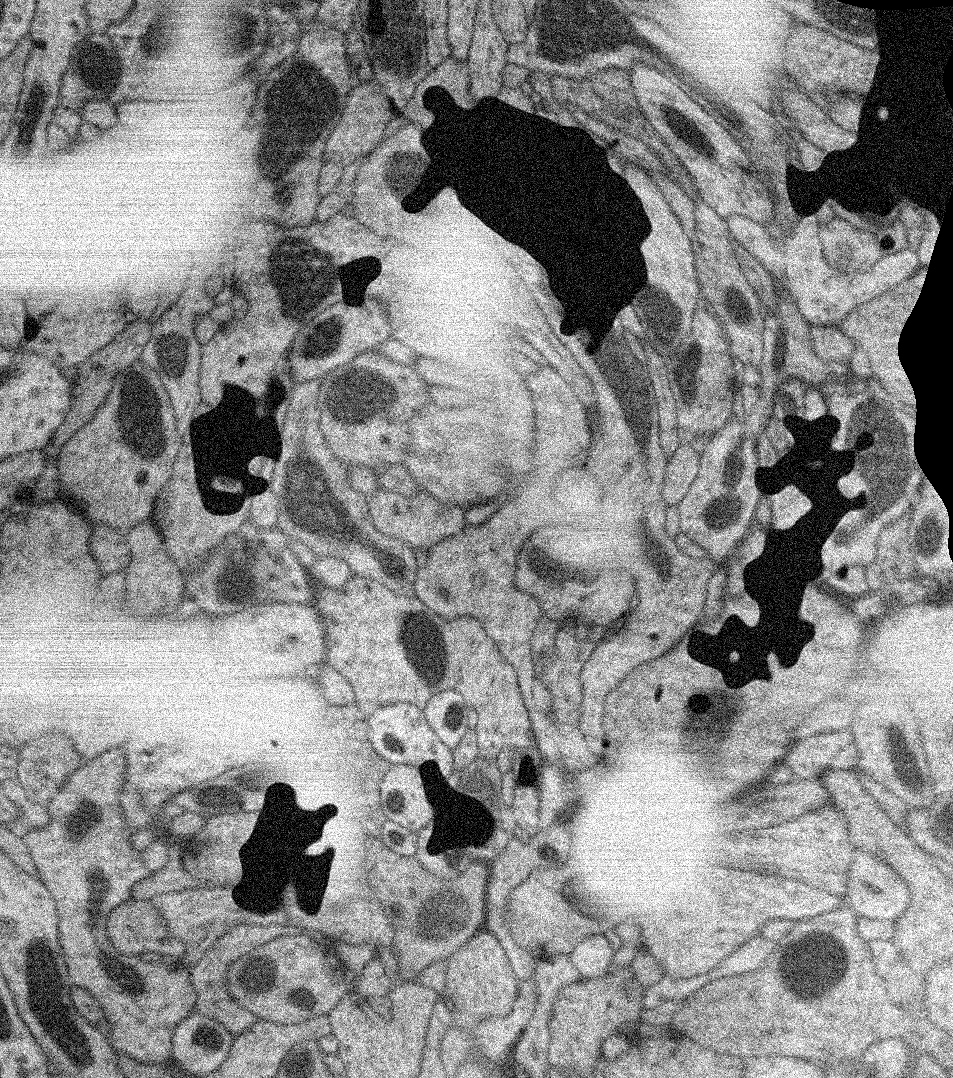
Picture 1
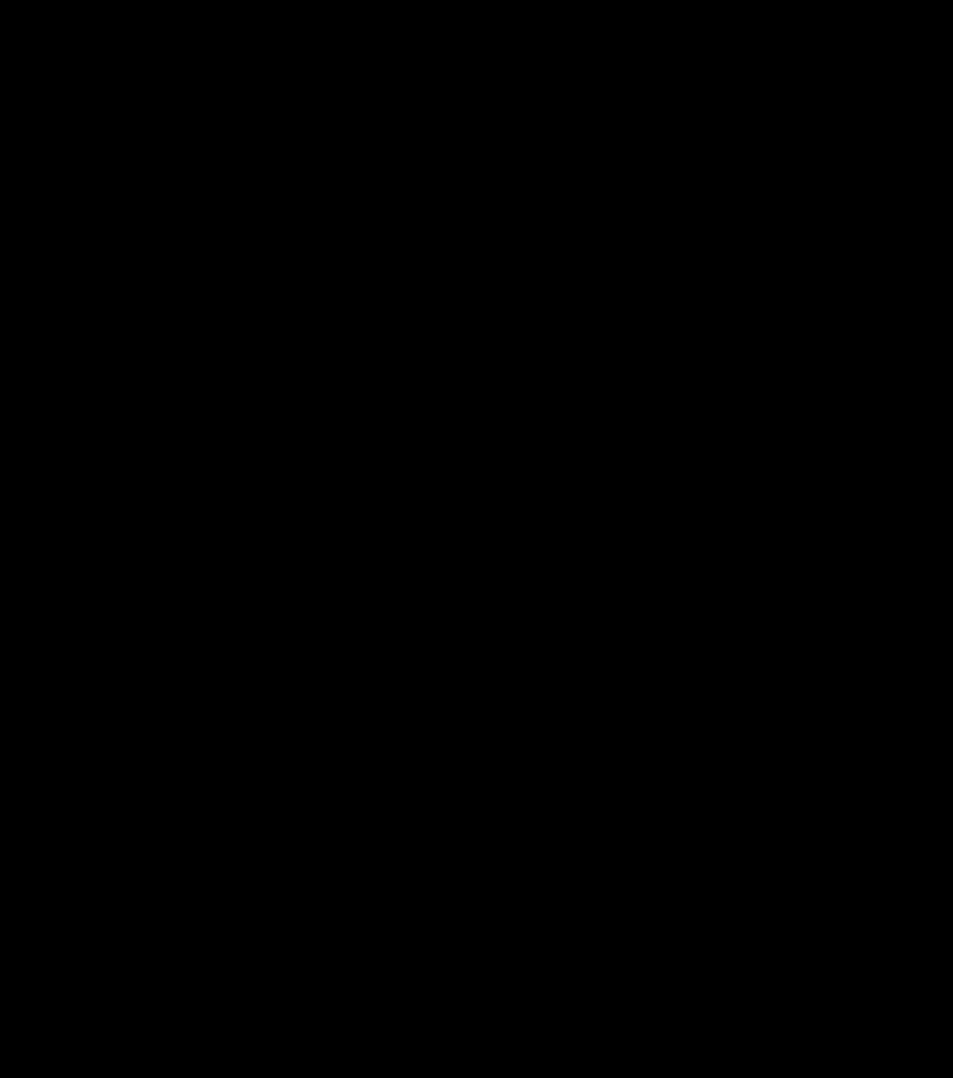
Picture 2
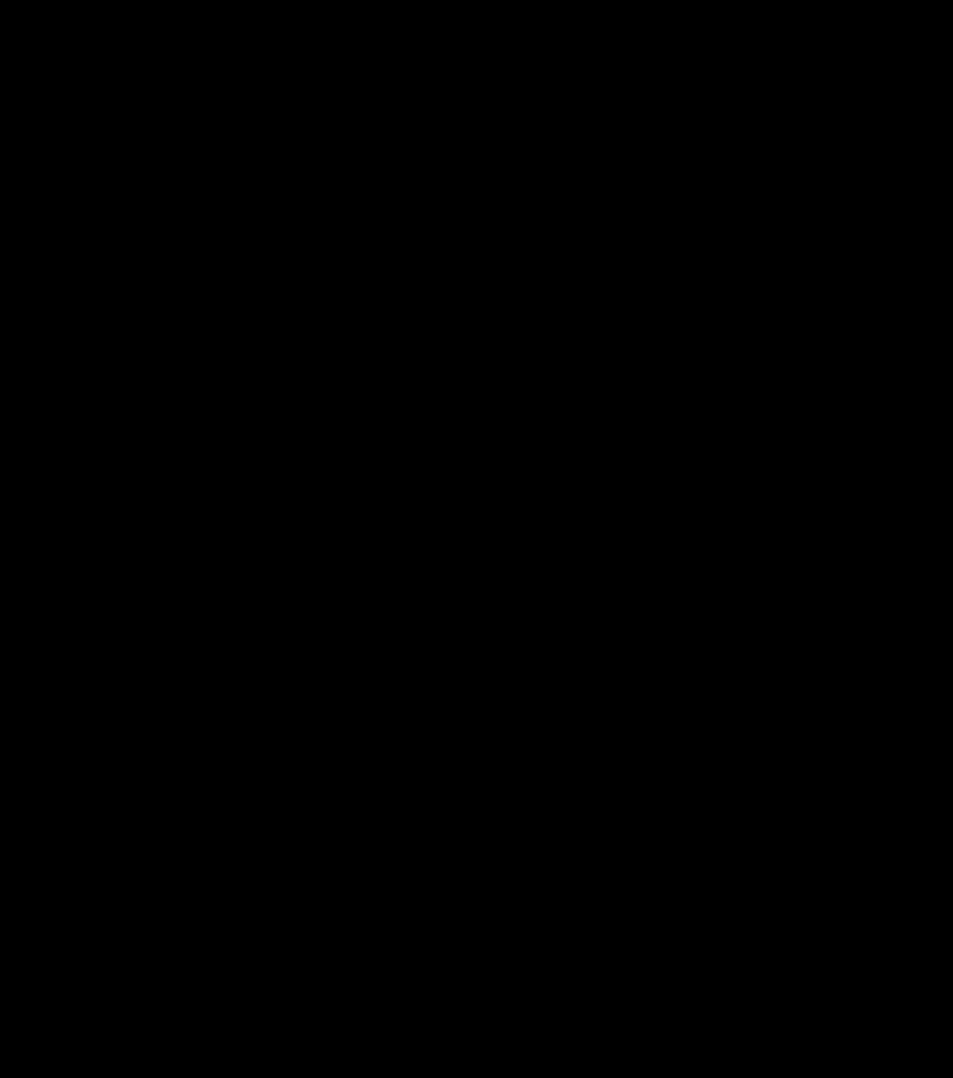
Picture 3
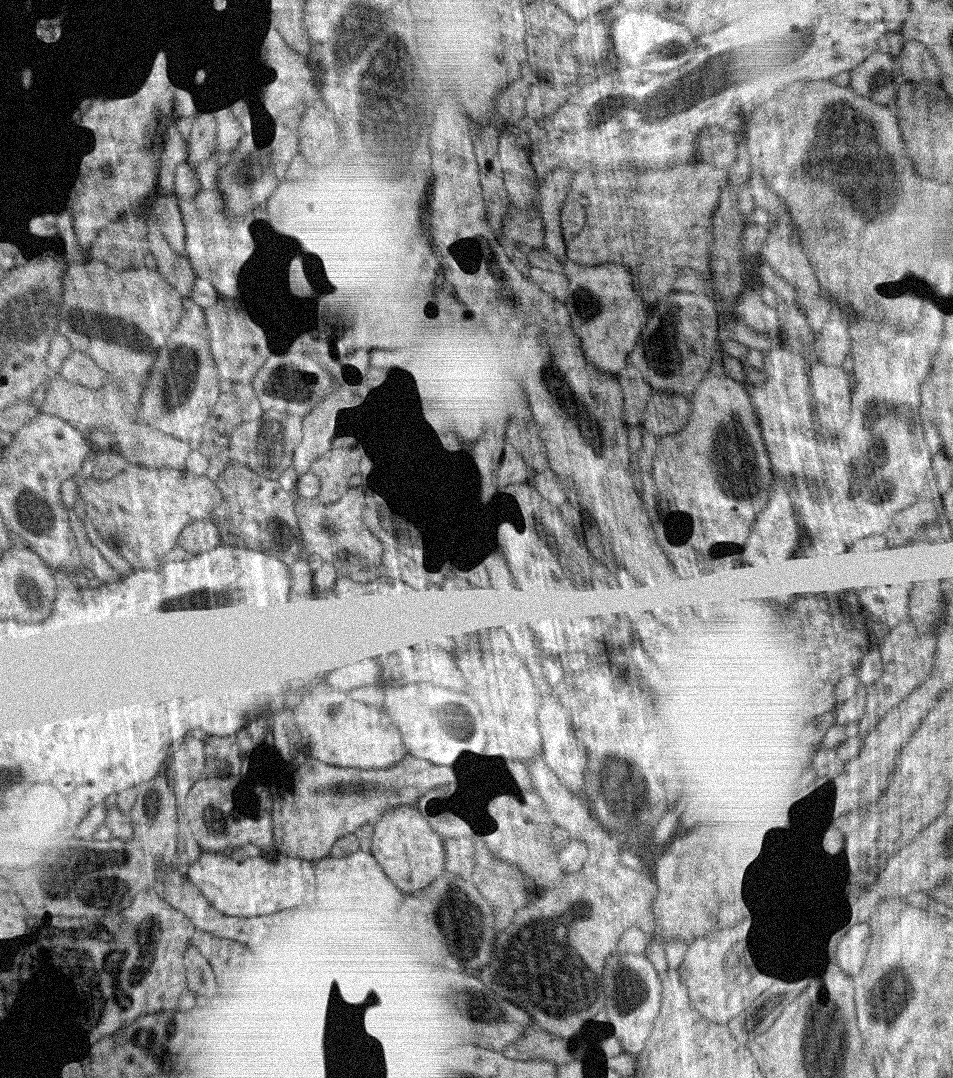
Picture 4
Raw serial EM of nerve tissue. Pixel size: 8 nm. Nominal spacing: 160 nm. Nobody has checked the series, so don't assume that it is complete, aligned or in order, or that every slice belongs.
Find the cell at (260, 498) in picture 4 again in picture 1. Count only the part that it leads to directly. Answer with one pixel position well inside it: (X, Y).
(249, 567)

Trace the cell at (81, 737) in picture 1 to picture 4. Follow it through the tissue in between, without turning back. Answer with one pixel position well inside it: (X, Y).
(80, 878)

